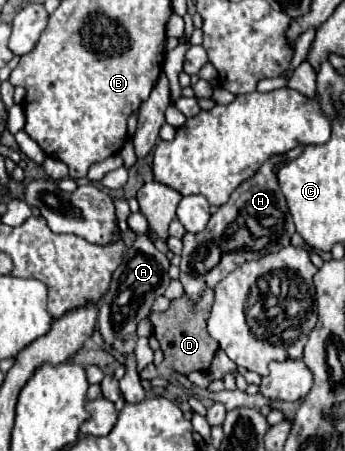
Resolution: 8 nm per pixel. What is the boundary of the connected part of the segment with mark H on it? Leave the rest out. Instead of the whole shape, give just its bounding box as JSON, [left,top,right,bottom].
[179,157,295,299]

